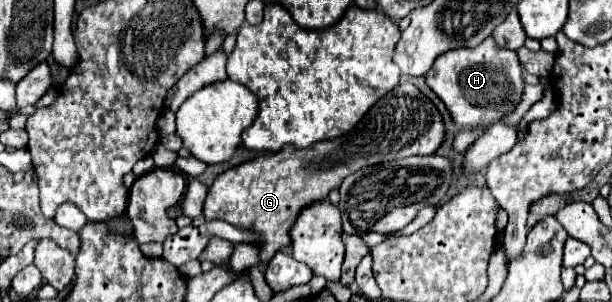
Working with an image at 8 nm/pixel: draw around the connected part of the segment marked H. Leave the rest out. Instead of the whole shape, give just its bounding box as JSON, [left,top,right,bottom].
[426,38,524,128]

